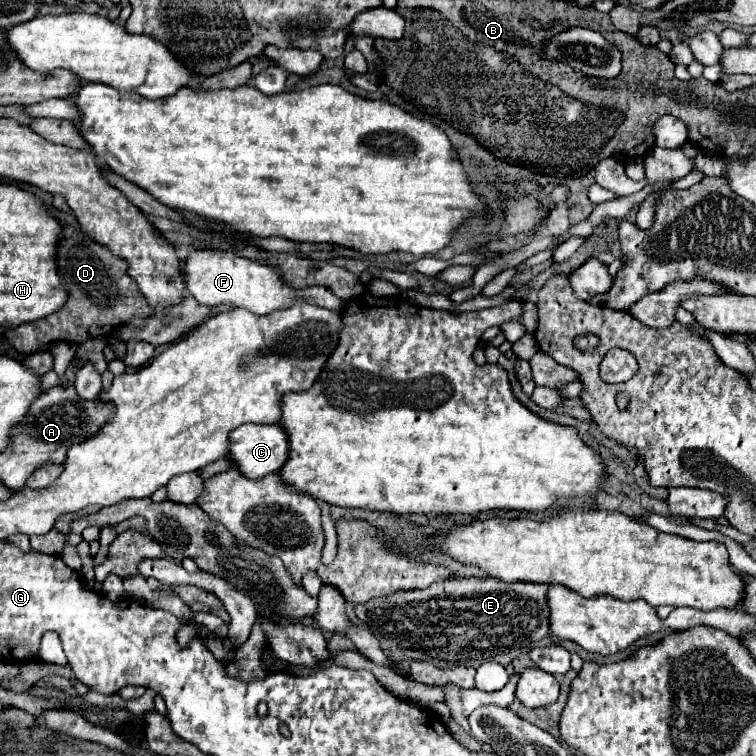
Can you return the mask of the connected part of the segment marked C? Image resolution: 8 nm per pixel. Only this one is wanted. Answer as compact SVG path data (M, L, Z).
M242 424L230 432L230 446L228 446L228 460L244 472L248 478L262 478L266 474L274 474L282 468L284 460L288 458L288 436L284 428L278 424L260 426L260 424Z

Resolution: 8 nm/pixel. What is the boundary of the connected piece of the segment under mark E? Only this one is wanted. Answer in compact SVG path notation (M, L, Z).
M460 578L460 580L442 580L434 582L422 590L400 590L386 598L376 598L366 604L354 606L358 620L364 620L368 626L380 630L382 636L390 640L398 640L402 648L422 650L428 658L448 664L464 664L478 658L492 658L498 654L506 654L510 650L518 650L522 646L534 644L550 634L548 620L548 586L546 584L530 584L530 582L512 582L504 584L496 578Z

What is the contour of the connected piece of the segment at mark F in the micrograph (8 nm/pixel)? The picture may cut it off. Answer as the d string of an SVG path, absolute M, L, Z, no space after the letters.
M194 250L186 260L184 280L188 292L204 306L232 304L246 308L254 314L270 314L274 310L290 308L292 300L298 300L300 296L304 296L304 300L312 300L312 304L320 304L322 308L332 308L336 312L342 312L342 308L346 306L346 302L334 296L328 288L320 286L312 286L306 290L290 288L274 268L242 258L234 250Z

